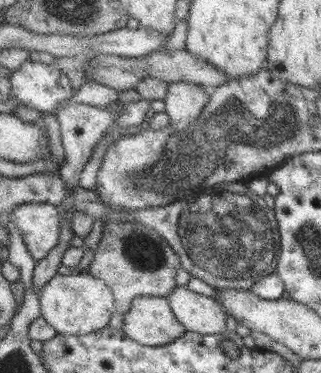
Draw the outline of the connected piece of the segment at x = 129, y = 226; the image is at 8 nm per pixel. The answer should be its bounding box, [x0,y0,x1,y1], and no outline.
[88,220,181,313]

